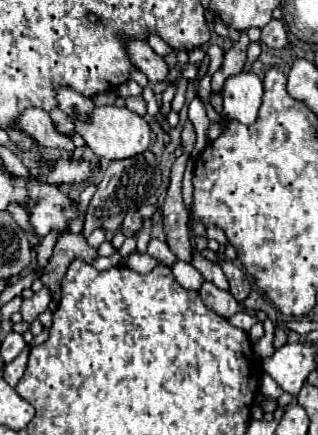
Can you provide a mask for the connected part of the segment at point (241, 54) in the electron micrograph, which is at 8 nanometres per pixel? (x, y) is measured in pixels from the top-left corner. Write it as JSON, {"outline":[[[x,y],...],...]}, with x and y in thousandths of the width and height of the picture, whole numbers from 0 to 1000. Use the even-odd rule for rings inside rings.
{"outline":[[[758,76],[758,90],[708,122],[708,136],[701,136],[701,149],[695,159],[670,172],[670,186],[664,186],[664,205],[670,209],[695,209],[708,182],[720,172],[739,172],[739,168],[758,168],[764,163],[764,149],[770,149],[770,136],[777,136],[777,108],[783,108],[783,85],[777,76]]]}

